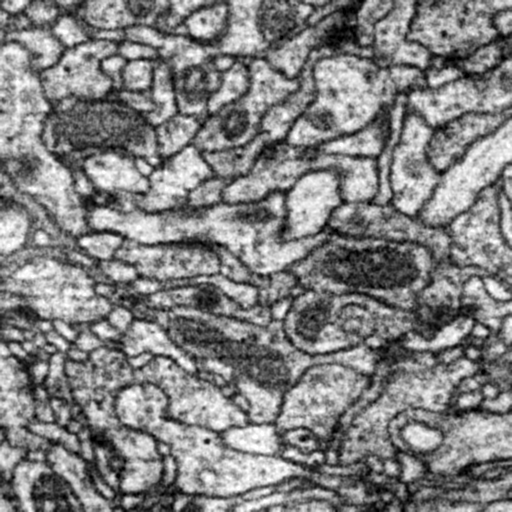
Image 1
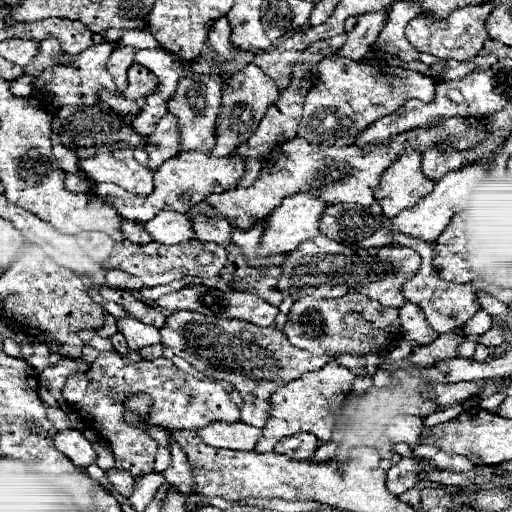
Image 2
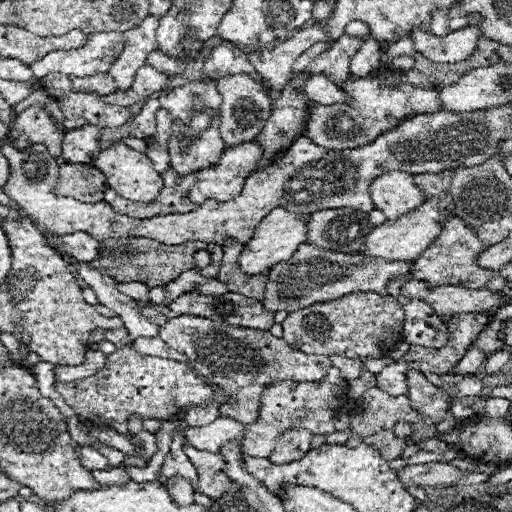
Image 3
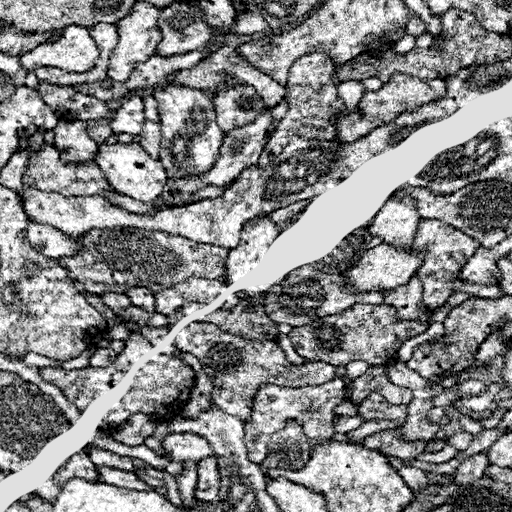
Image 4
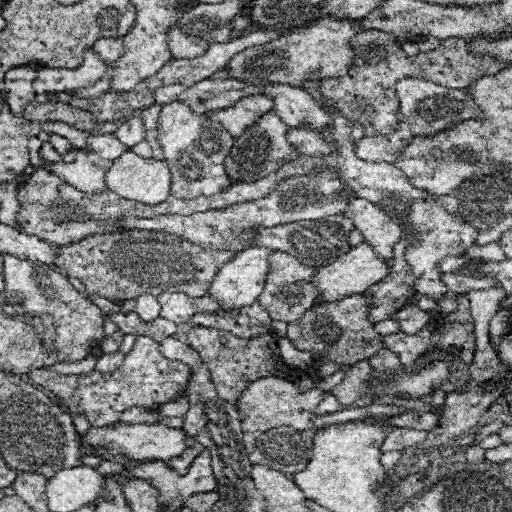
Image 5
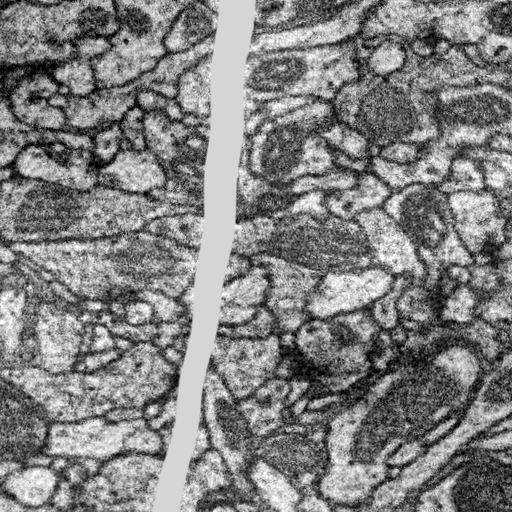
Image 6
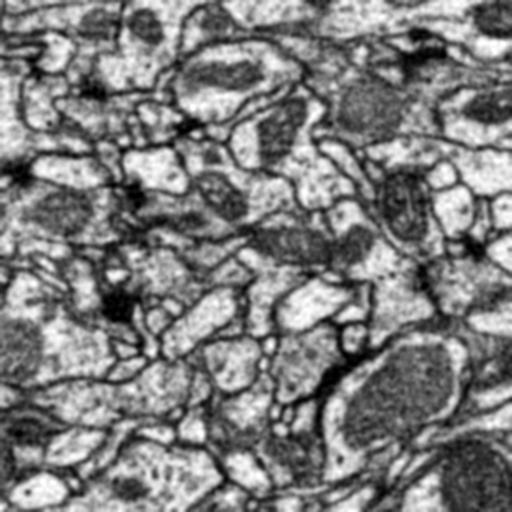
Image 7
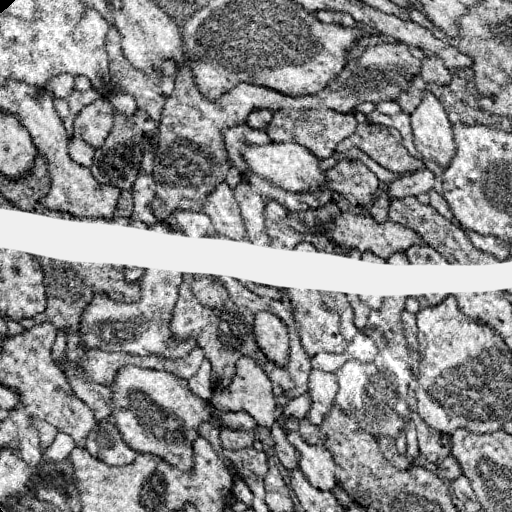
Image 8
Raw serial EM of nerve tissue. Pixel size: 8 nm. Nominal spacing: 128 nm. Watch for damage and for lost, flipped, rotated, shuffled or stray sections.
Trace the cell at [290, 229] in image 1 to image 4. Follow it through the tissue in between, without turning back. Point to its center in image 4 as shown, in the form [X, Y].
[256, 244]

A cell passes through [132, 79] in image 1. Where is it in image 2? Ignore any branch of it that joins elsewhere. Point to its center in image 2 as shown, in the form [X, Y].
[141, 80]

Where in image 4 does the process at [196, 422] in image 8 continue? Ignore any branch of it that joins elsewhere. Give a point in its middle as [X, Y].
[347, 25]

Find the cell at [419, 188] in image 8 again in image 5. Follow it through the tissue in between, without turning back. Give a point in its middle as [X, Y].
[182, 464]

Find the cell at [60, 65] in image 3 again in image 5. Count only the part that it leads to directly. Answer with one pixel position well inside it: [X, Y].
[50, 80]

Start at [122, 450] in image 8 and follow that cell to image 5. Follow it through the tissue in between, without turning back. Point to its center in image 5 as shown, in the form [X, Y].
[206, 24]

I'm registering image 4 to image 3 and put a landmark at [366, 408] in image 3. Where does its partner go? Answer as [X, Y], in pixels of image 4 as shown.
[370, 413]

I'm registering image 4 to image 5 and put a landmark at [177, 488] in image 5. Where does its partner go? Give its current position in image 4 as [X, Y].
[183, 495]

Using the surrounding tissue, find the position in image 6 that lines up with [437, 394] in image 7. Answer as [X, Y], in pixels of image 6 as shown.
[454, 397]

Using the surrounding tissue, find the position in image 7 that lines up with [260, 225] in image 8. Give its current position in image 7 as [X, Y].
[262, 265]

